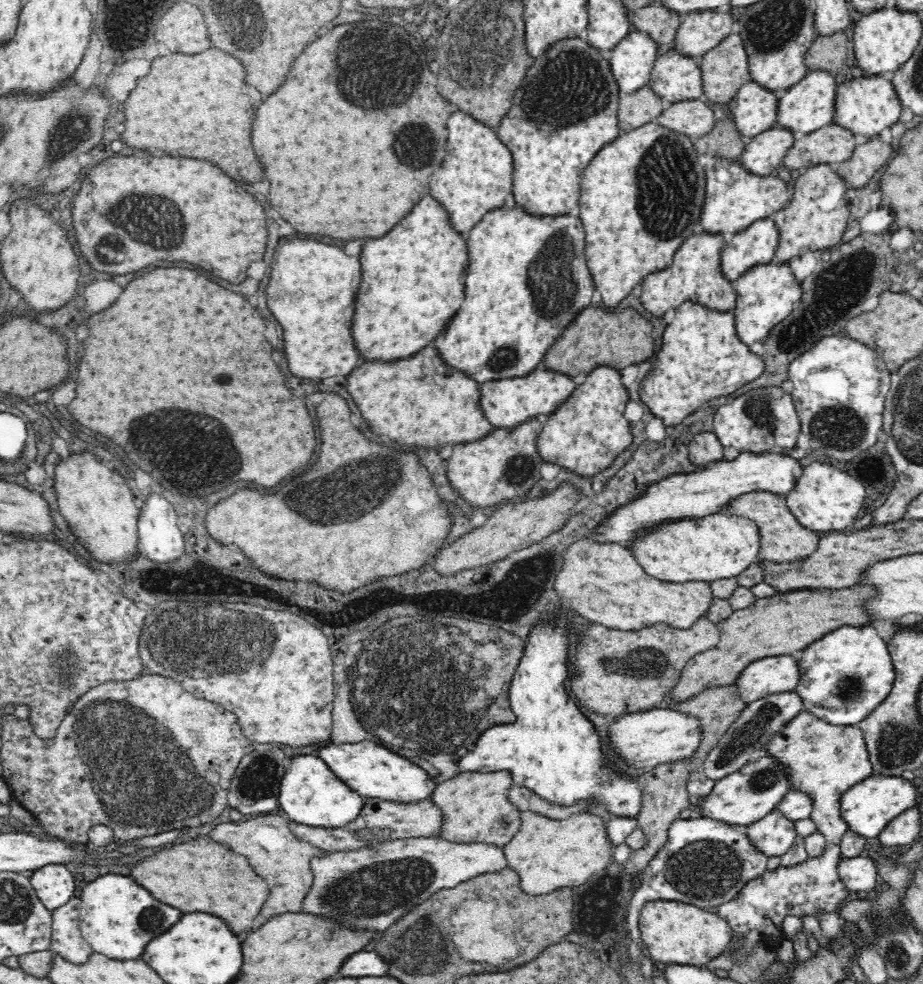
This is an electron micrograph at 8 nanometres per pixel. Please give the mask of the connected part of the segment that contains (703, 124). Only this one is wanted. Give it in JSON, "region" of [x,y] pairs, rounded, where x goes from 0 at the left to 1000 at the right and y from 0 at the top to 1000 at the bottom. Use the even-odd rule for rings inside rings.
{"region":[[[748,99],[728,104],[715,114],[711,122],[754,141],[774,128],[778,117],[776,111],[767,109],[767,105],[758,102],[758,99]]]}

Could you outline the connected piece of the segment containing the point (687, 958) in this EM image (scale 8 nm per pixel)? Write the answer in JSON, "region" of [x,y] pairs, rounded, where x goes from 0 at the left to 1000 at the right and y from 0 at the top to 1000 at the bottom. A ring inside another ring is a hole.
{"region":[[[710,915],[700,918],[692,928],[696,953],[705,974],[713,978],[752,980],[756,983],[766,981],[790,963],[796,951],[793,940],[775,924],[767,925],[733,915]]]}

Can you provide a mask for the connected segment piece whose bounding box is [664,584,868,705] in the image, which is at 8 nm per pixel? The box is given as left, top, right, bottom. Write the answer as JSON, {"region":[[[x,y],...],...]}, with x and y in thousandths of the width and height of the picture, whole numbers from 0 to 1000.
{"region":[[[910,598],[910,600],[842,601],[836,606],[818,607],[808,618],[793,620],[791,626],[776,632],[779,646],[772,659],[750,667],[738,679],[732,695],[719,707],[732,716],[743,714],[765,700],[798,693],[806,680],[818,671],[841,667],[841,663],[862,663],[878,652],[888,650],[893,642],[910,638],[910,634],[936,634],[940,626],[927,618],[927,610],[940,606],[940,598]]]}

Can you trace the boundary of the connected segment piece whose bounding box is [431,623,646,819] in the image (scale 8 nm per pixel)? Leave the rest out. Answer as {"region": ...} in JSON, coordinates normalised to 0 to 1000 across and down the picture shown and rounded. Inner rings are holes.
{"region":[[[598,633],[583,634],[570,650],[568,667],[556,685],[551,696],[551,714],[558,724],[559,732],[553,735],[537,736],[520,744],[514,752],[511,762],[503,762],[494,767],[494,776],[490,785],[478,786],[467,790],[469,799],[494,788],[510,786],[550,785],[550,789],[561,800],[572,801],[598,819],[624,820],[627,825],[649,826],[654,831],[688,832],[697,819],[697,807],[700,792],[697,787],[680,787],[680,780],[672,780],[665,770],[661,770],[661,762],[654,760],[652,748],[641,732],[637,732],[637,724],[625,717],[613,704],[611,691],[615,691],[615,682],[611,678],[612,655],[615,647],[611,645],[611,637],[598,638]]]}

